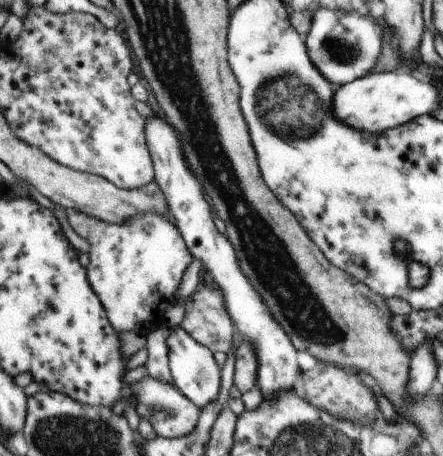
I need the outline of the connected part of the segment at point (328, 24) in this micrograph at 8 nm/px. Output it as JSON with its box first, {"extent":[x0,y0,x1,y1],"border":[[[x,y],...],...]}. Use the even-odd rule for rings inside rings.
{"extent":[306,8,381,86],"border":[[[322,8],[314,12],[311,32],[306,38],[308,54],[319,72],[335,86],[343,86],[357,80],[373,68],[381,50],[381,28],[359,16],[358,12],[336,11]]]}

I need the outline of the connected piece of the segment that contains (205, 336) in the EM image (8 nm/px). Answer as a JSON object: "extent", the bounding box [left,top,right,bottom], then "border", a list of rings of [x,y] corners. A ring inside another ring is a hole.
{"extent":[180,283,238,352],"border":[[[199,283],[194,292],[185,302],[185,314],[180,324],[194,339],[204,344],[213,352],[231,352],[235,341],[238,340],[235,331],[235,322],[226,307],[226,294],[223,289],[216,287],[213,283]]]}

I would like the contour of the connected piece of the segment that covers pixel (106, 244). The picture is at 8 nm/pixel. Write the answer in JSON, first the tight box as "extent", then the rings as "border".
{"extent":[67,210,194,337],"border":[[[67,210],[71,227],[91,246],[87,267],[90,283],[102,300],[108,318],[118,332],[136,332],[144,337],[167,327],[165,310],[177,301],[183,274],[194,256],[182,231],[169,215],[137,215],[126,223],[106,223],[81,212]]]}

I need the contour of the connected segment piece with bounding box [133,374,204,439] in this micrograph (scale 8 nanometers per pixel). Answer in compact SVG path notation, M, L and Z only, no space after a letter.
M150 374L133 384L138 390L138 402L152 406L154 417L149 421L157 436L178 439L196 431L201 413L204 412L192 400L189 400L177 386L161 382Z

